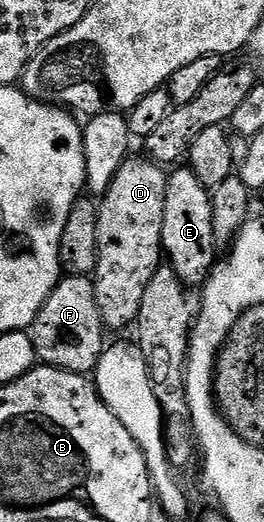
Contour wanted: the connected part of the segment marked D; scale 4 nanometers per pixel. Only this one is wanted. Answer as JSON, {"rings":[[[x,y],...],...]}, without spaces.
{"rings":[[[127,159],[118,167],[117,174],[114,175],[113,182],[110,187],[105,191],[102,200],[98,205],[98,259],[96,260],[96,271],[91,274],[92,287],[94,289],[94,299],[98,307],[98,315],[100,322],[104,324],[105,330],[112,331],[112,329],[124,329],[133,324],[138,315],[138,307],[142,303],[142,294],[146,291],[147,284],[154,275],[154,271],[160,268],[162,264],[162,250],[160,244],[162,243],[162,207],[166,207],[166,183],[168,182],[168,173],[165,172],[161,166],[157,165],[154,161],[141,159],[141,161],[133,161]]]}

